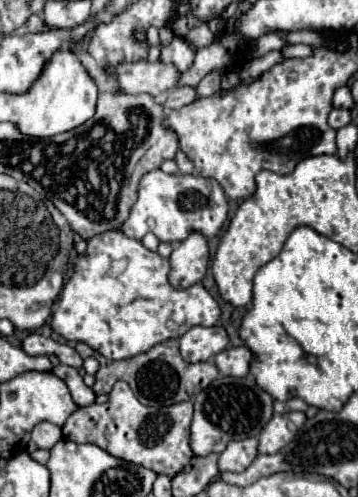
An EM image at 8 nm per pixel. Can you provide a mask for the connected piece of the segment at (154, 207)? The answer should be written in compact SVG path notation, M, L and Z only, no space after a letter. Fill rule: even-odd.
M154 169L140 179L138 199L120 231L132 239L154 233L160 243L174 243L184 241L194 231L200 231L204 237L214 237L220 233L226 219L228 199L218 181L200 175L168 175Z

